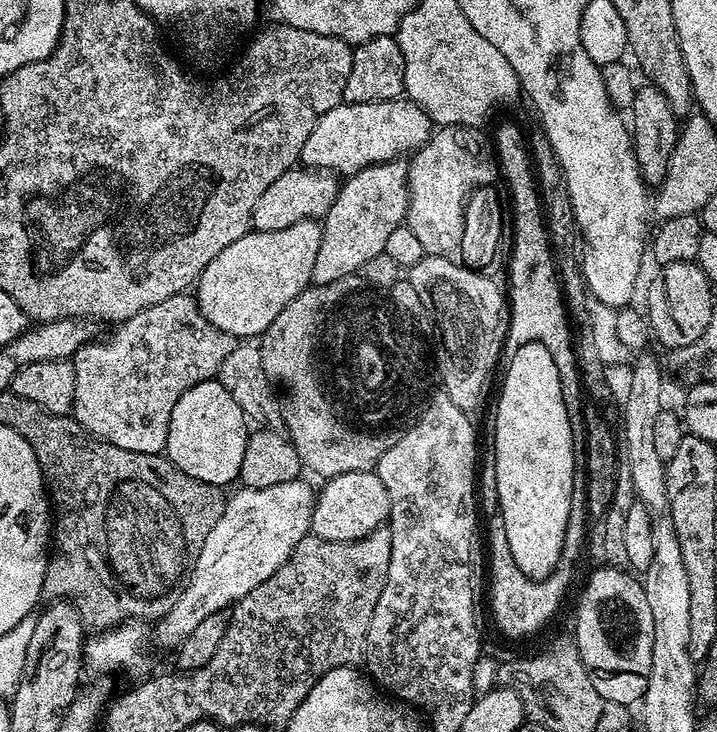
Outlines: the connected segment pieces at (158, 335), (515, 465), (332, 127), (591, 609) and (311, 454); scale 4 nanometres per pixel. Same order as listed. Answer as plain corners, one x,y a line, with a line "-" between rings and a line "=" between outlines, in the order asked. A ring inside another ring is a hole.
188,294
166,298
166,302
158,302
158,306
143,308
141,312
134,314
134,318
123,321
117,328
120,329
113,334
110,340
102,340
98,344
95,344
95,342
84,344
70,357
74,366
74,374
76,375
74,378
74,402
72,403
71,415
91,436
105,440
107,444
113,444
122,450
134,450
142,454
163,453
168,447
170,414
174,414
174,406
178,402
178,398
182,398
182,394
186,394
186,390
190,386
194,386
198,382
211,380
219,373
222,362
226,362
226,354
230,354
230,350
234,350
234,346
238,343
237,337
231,336
226,332
220,332
219,329
215,328
201,314
200,307
196,305
195,299
=
537,340
521,344
515,349
512,361
503,369
504,385
500,397
494,400
497,412
497,433
494,434
494,470
497,471
499,513
506,526
506,542
510,542
510,554
518,562
518,570
531,580
543,580
560,563
564,539
568,533
572,484
574,482
574,442
570,430
568,407
562,398
562,382
558,378
558,366
550,358
550,350
=
409,98
365,104
342,102
318,118
318,126
314,126
310,138
306,138
306,146
302,146
300,164
347,178
371,164
415,153
428,143
433,131
434,123
426,110
=
603,567
584,584
580,605
576,608
574,643
590,682
594,682
594,690
598,690
602,698
610,698
610,702
632,706
642,700
650,678
653,615
646,602
643,583
631,571
=
357,274
338,278
334,282
325,284
312,284
305,288
274,322
265,330
263,336
259,337
258,343
260,353
262,354
262,370
266,370
269,381
277,389
284,391
284,424
286,435
291,440
294,450
298,450
300,463
305,469
317,472
320,478
331,478
338,474
350,474
351,472
367,472
375,469
382,454
390,450
399,439
403,438
413,424
418,419
418,408
416,403
419,400
427,401
429,399
428,390
432,386
432,380
428,377
428,371
431,373
434,368
434,356
430,351
430,344
424,341
424,332
399,308
396,304
391,304
387,300
383,291
377,290
371,284
365,282
363,275

